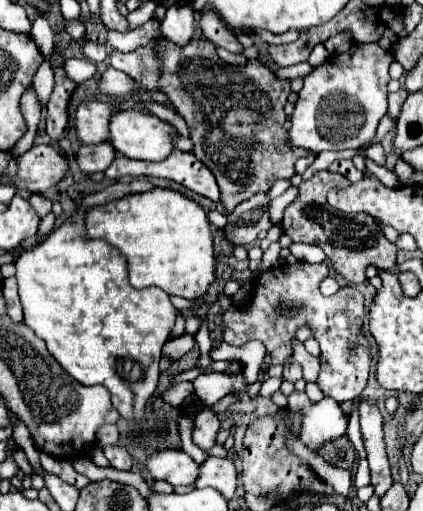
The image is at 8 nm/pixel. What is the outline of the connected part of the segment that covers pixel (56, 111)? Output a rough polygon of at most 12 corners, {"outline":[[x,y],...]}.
{"outline":[[55,56],[55,88],[47,102],[45,132],[61,140],[69,130],[67,102],[77,84]]}

